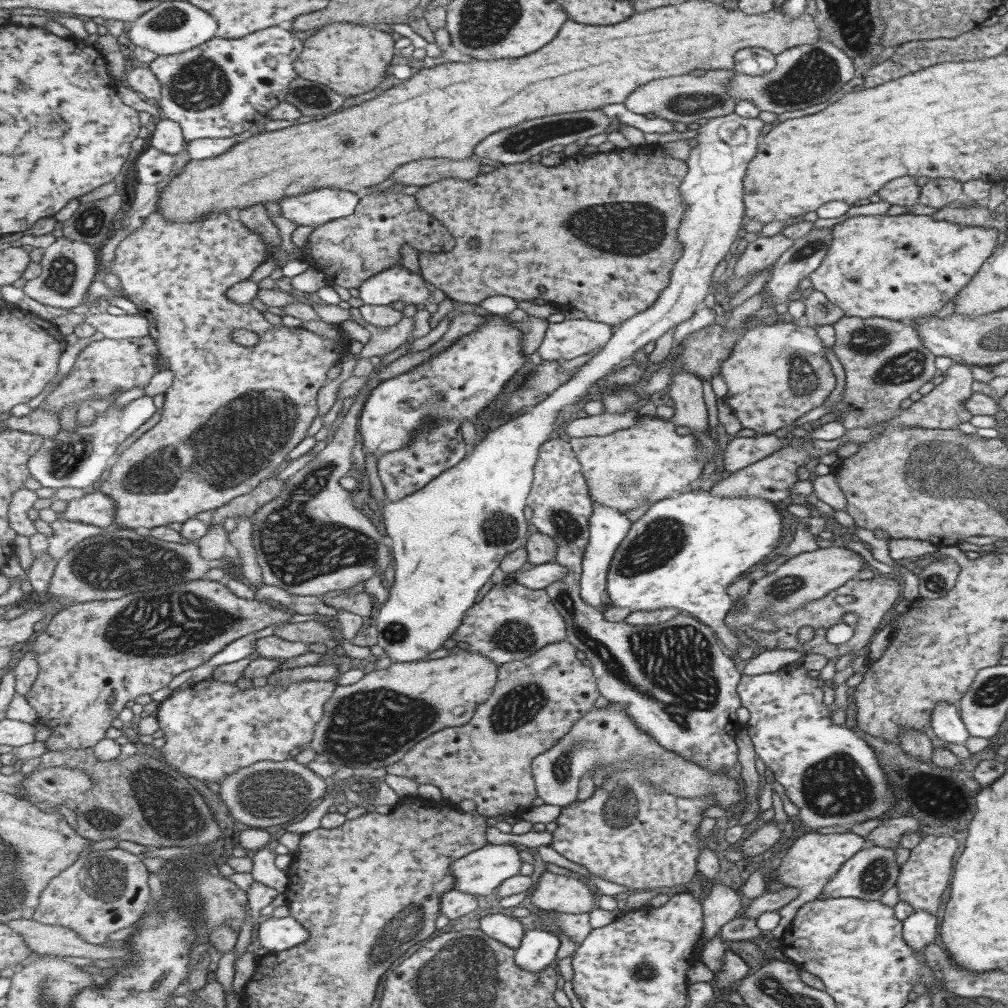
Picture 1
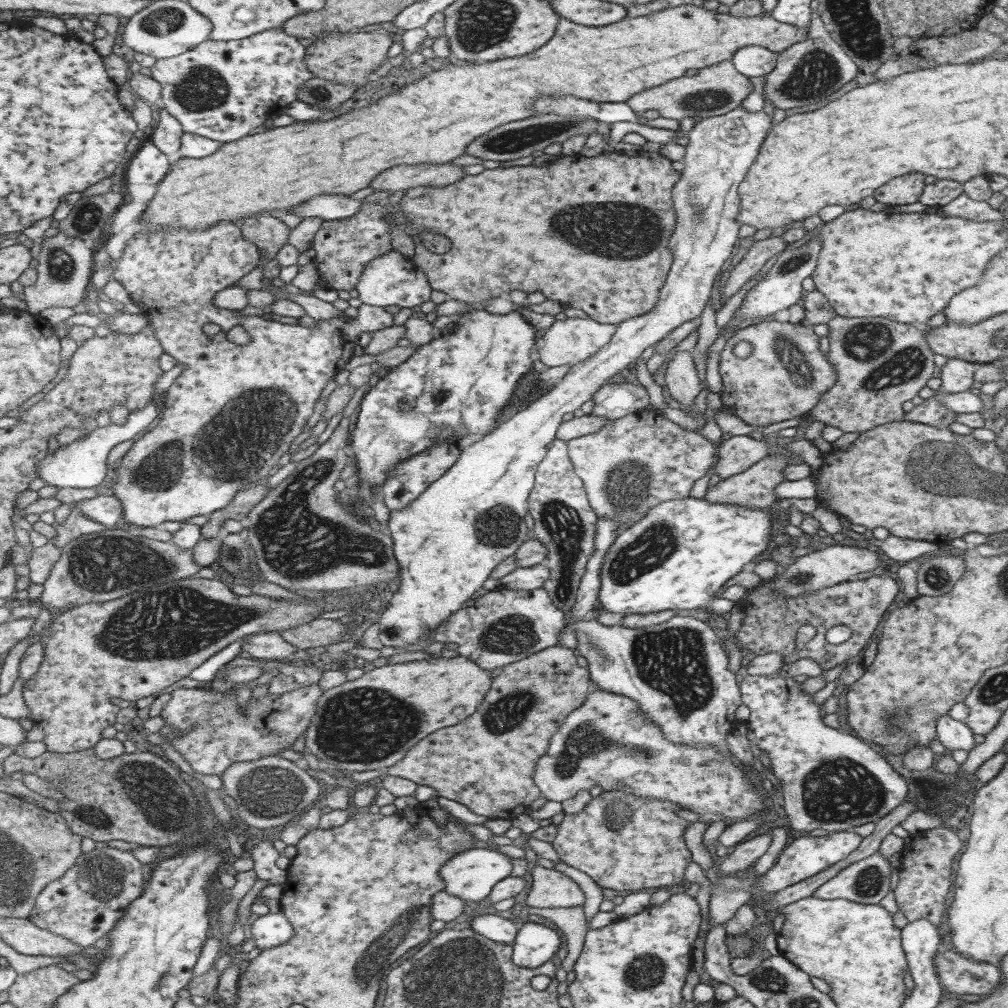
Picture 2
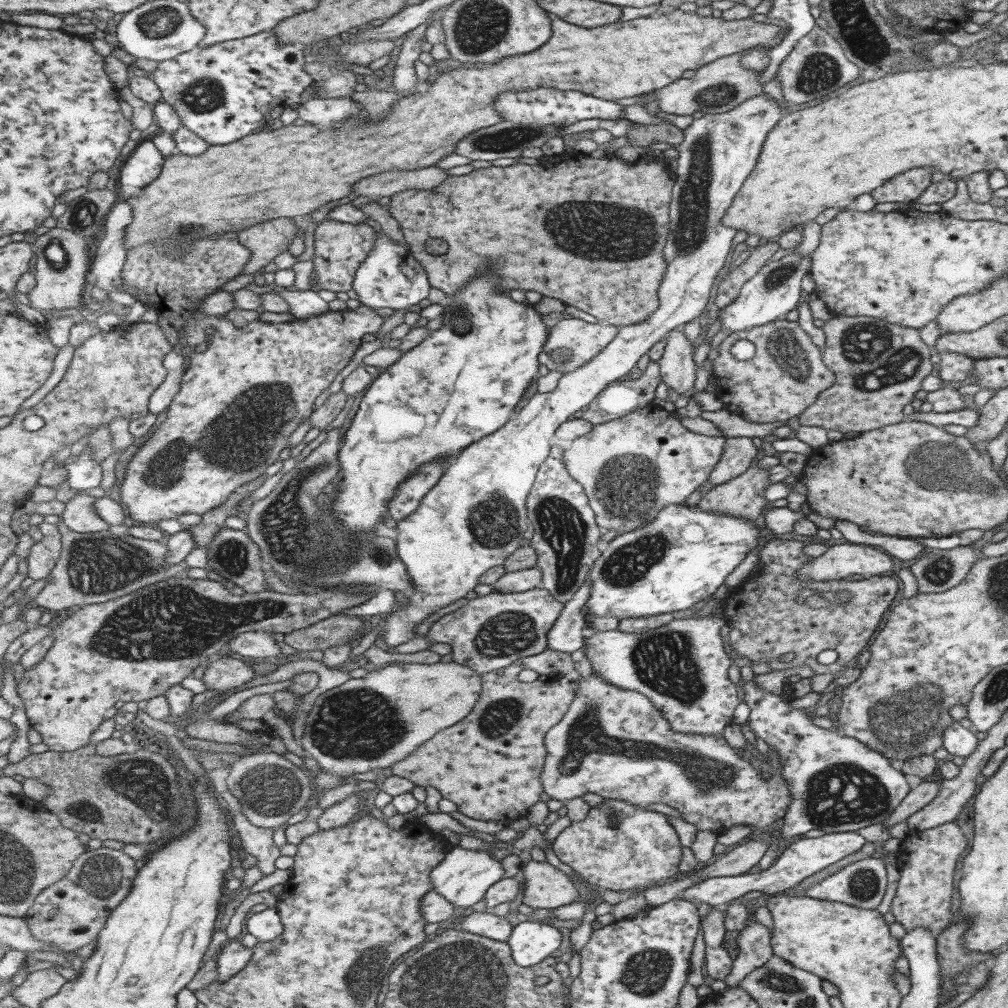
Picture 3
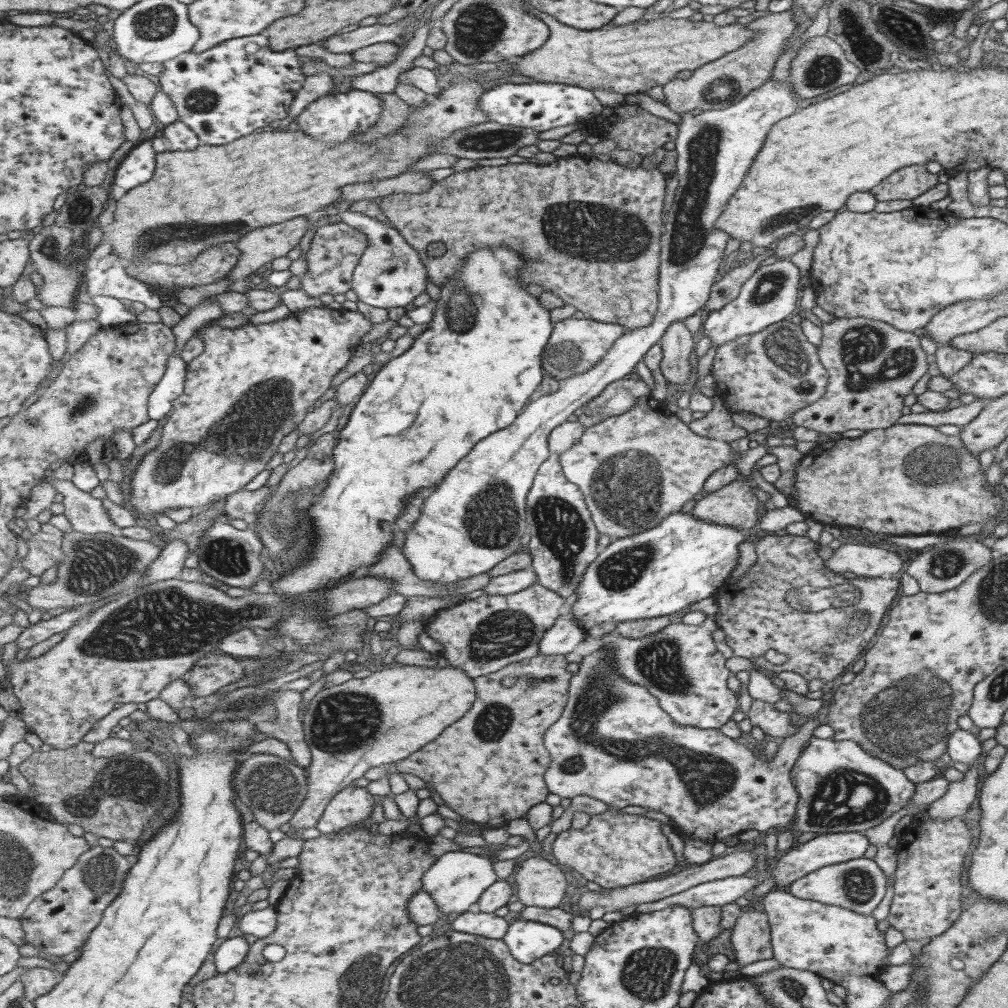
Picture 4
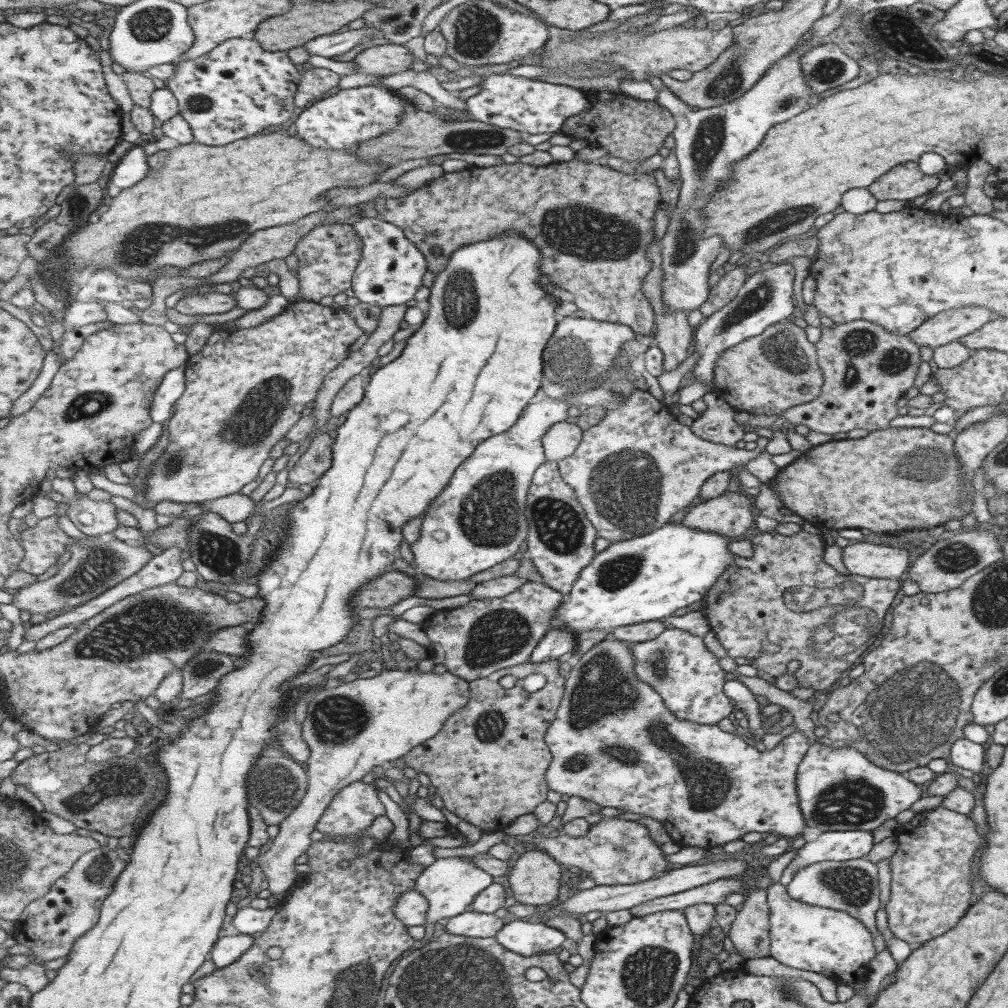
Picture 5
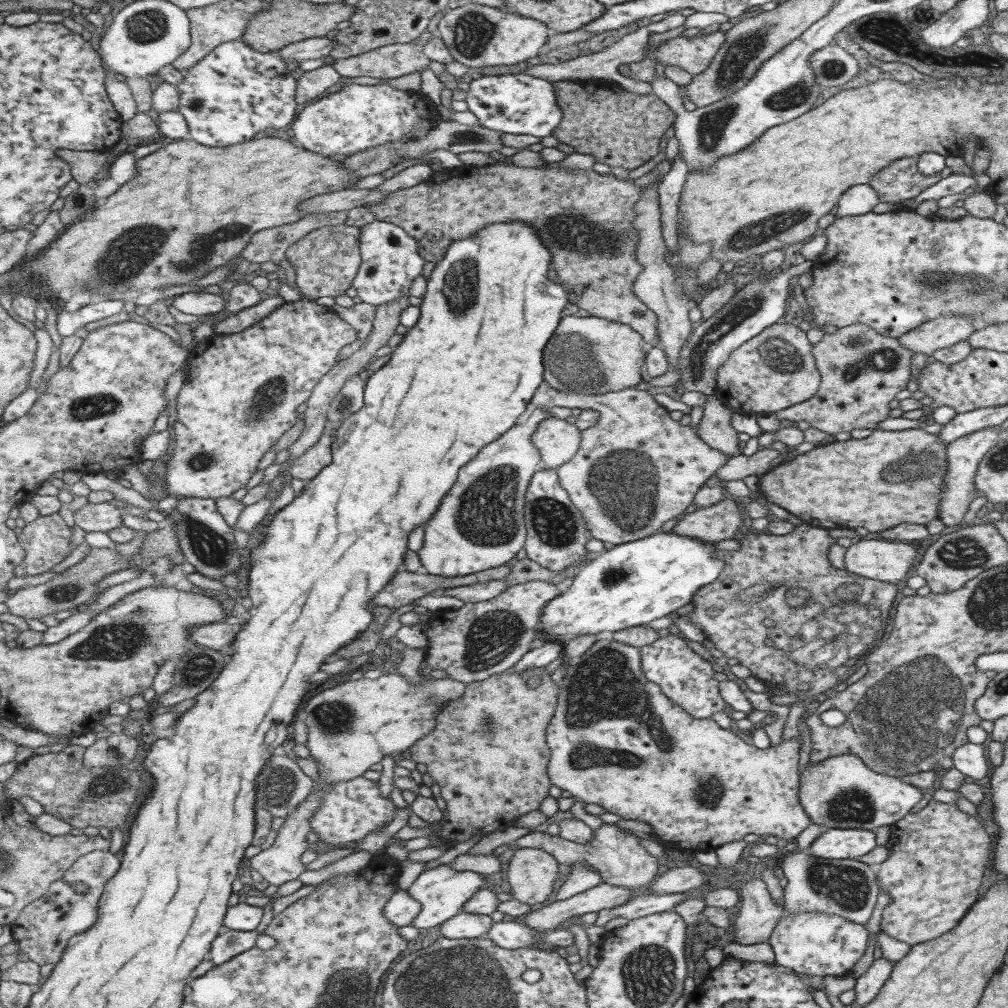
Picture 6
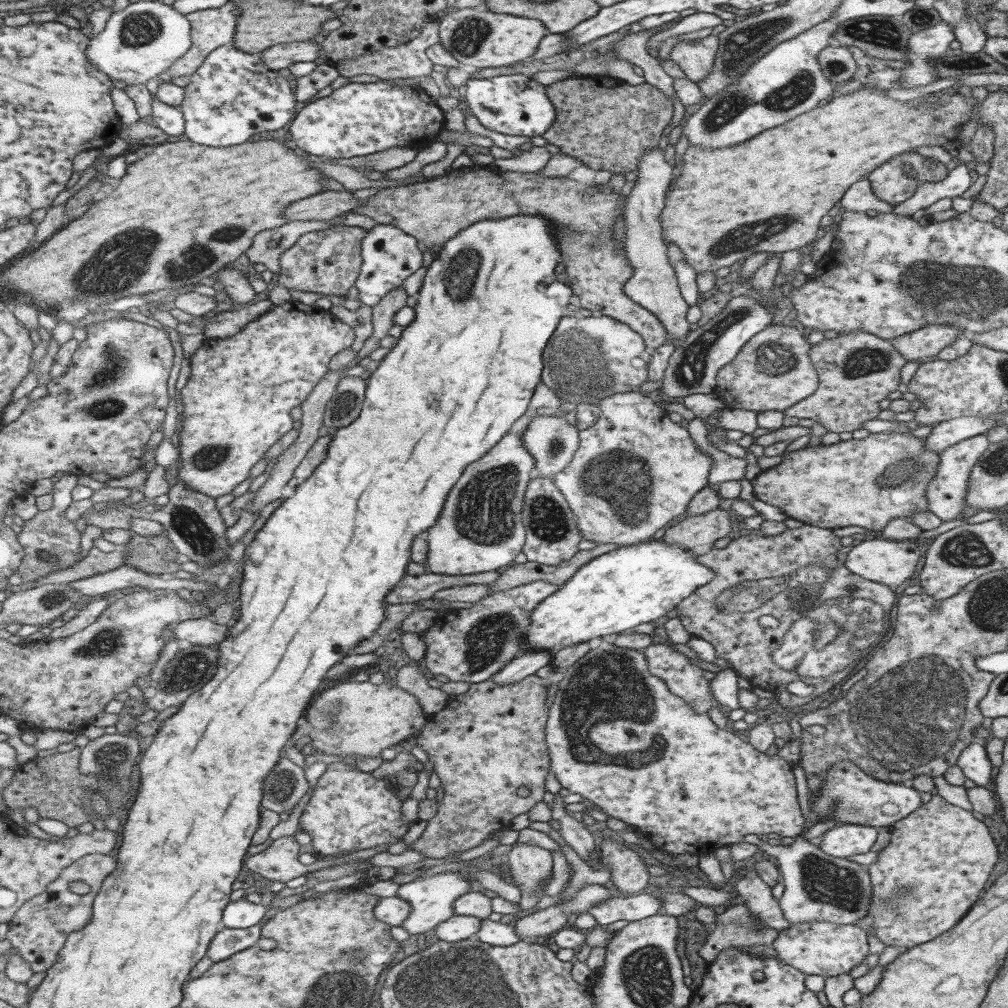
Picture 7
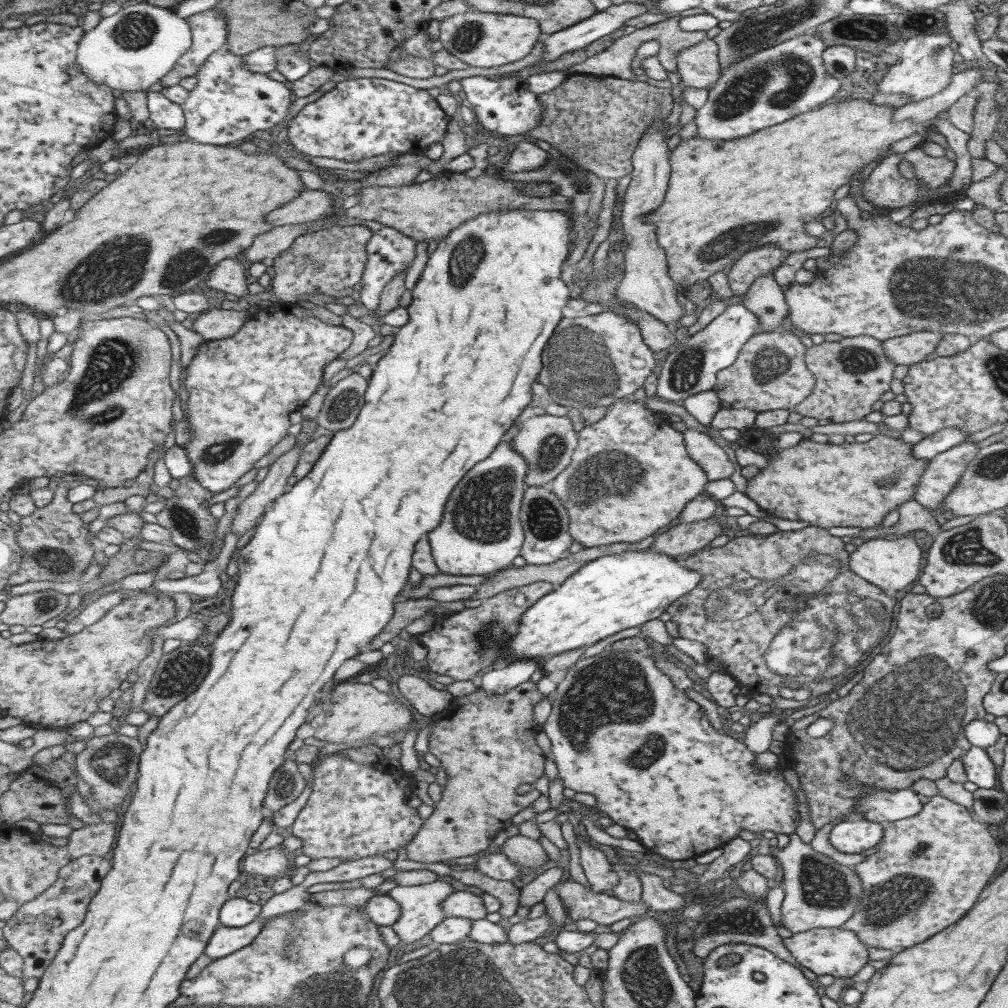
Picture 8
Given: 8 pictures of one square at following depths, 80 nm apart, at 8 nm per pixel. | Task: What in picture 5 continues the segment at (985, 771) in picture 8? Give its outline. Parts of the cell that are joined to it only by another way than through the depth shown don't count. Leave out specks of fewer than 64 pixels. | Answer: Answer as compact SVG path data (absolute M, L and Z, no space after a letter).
M961 737L950 746L949 760L953 766L971 770L977 778L982 772L986 771L984 764L984 751L986 745Z

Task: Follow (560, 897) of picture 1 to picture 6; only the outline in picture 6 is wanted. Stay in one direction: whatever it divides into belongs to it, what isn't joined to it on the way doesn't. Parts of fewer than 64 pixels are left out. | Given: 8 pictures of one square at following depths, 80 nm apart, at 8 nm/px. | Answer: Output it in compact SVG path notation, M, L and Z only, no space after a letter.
M519 848L505 867L510 895L526 905L547 900L553 892L558 862L550 853L535 848Z

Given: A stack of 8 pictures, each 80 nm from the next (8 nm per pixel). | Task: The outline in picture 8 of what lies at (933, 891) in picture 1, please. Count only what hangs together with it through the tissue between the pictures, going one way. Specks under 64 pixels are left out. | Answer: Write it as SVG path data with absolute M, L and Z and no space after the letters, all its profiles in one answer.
M937 794L930 797L927 803L922 804L922 809L915 814L915 816L886 823L883 825L882 829L883 836L880 839L881 842L877 844L877 850L870 856L867 856L865 861L861 862L860 865L854 866L855 875L859 877L859 883L861 883L861 889L863 889L861 899L863 908L859 908L859 912L853 912L853 916L840 927L841 929L855 933L867 949L885 948L894 951L906 949L915 946L915 944L922 943L926 938L942 931L946 926L959 920L963 917L963 914L966 914L973 907L975 900L978 900L979 893L982 891L982 888L986 886L985 884L988 883L993 872L995 872L995 868L997 868L1000 859L1003 858L1001 850L998 848L998 842L994 839L992 833L981 825L981 822L974 818L969 810Z

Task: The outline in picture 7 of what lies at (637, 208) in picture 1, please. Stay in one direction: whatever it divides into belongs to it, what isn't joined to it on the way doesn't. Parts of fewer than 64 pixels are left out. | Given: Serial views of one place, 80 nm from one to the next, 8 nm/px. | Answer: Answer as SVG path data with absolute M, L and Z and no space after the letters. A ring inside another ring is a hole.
M472 165L467 170L448 171L437 179L379 189L353 211L369 216L377 224L392 224L417 237L421 250L430 248L435 256L448 240L476 222L525 214L547 216L555 224L555 232L559 232L560 262L565 266L567 280L583 278L593 282L593 286L583 286L589 296L583 296L580 307L589 309L593 315L610 316L623 322L642 336L650 351L670 341L657 317L629 300L622 291L632 268L624 256L623 245L613 248L612 227L607 228L618 214L622 218L626 197L619 204L619 192L611 193L608 183L590 187L565 176L547 178L538 172L503 172L492 165L484 168ZM619 206L623 207L621 211Z

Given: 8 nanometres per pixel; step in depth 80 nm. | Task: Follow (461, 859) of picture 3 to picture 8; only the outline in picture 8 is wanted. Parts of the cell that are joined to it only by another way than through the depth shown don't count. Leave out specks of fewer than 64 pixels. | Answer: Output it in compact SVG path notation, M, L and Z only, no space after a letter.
M442 878L440 881L435 880L433 883L421 884L420 886L396 886L387 893L399 902L401 909L403 909L401 918L392 927L400 937L400 941L403 942L403 946L421 940L423 936L430 934L435 927L439 927L439 924L448 918L447 913L443 911L443 904L455 892L455 888L451 886L448 878Z

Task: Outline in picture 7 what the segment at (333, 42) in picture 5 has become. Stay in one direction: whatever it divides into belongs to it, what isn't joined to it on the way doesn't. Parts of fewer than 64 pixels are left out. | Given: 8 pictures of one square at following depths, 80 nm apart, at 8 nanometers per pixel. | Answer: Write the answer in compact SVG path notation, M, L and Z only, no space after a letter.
M312 40L278 44L260 53L262 62L271 70L288 68L296 62L313 62L320 55L320 44Z

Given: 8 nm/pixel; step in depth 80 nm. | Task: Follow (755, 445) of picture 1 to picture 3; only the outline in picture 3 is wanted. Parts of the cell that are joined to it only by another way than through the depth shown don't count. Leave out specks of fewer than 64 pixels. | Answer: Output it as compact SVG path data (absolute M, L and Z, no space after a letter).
M726 438L721 453L719 462L708 476L711 486L723 484L745 472L758 460L755 454L759 454L760 450L753 446L752 438Z

